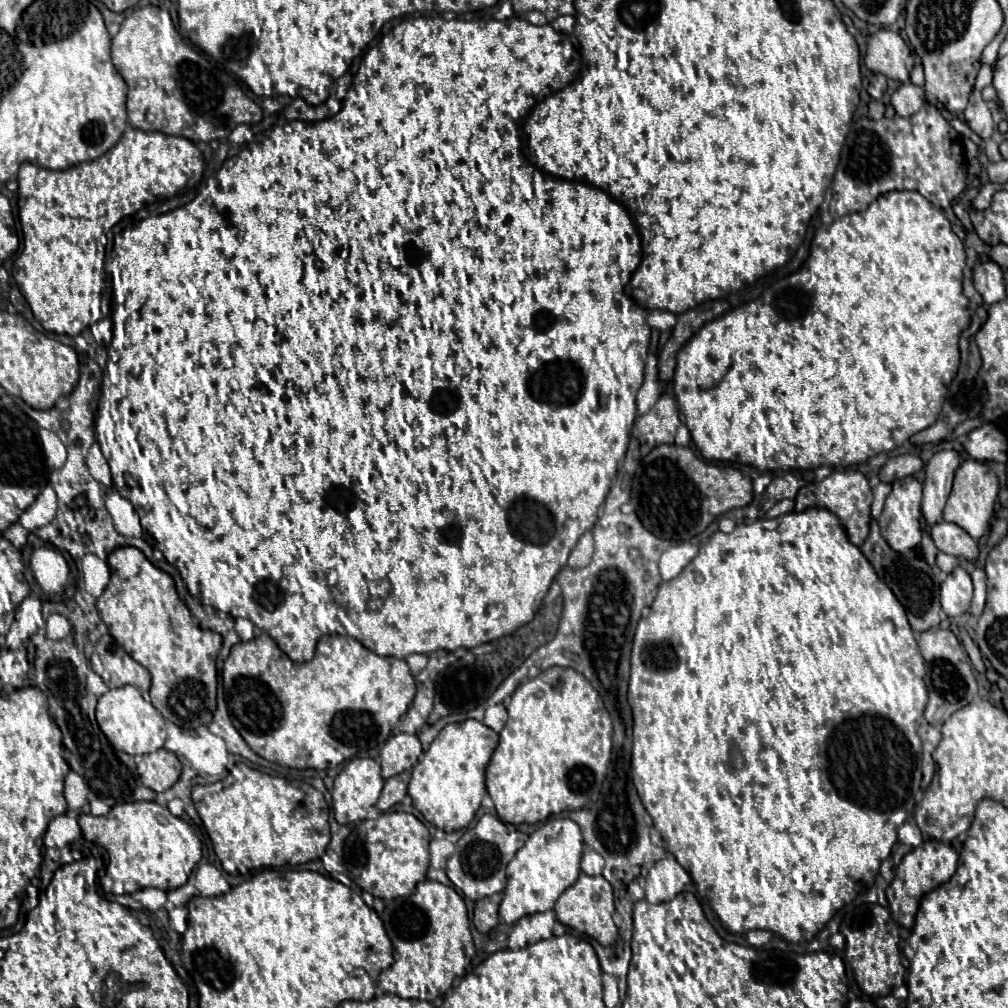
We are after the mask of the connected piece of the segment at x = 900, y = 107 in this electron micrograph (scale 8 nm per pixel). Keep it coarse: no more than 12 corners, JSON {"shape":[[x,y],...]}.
{"shape":[[902,84],[890,104],[898,116],[912,116],[924,106],[924,90]]}

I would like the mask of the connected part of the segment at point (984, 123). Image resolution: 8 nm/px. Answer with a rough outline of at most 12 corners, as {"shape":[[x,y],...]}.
{"shape":[[972,90],[966,124],[982,138],[994,134],[992,114],[980,90]]}

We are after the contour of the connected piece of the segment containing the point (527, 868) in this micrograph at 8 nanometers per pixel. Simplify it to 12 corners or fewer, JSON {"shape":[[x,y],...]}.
{"shape":[[550,818],[516,852],[500,920],[552,910],[580,874],[582,832]]}

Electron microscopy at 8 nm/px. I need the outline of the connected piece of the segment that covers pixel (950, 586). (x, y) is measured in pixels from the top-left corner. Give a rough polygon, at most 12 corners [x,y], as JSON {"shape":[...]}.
{"shape":[[956,566],[940,586],[948,616],[968,612],[972,580]]}

